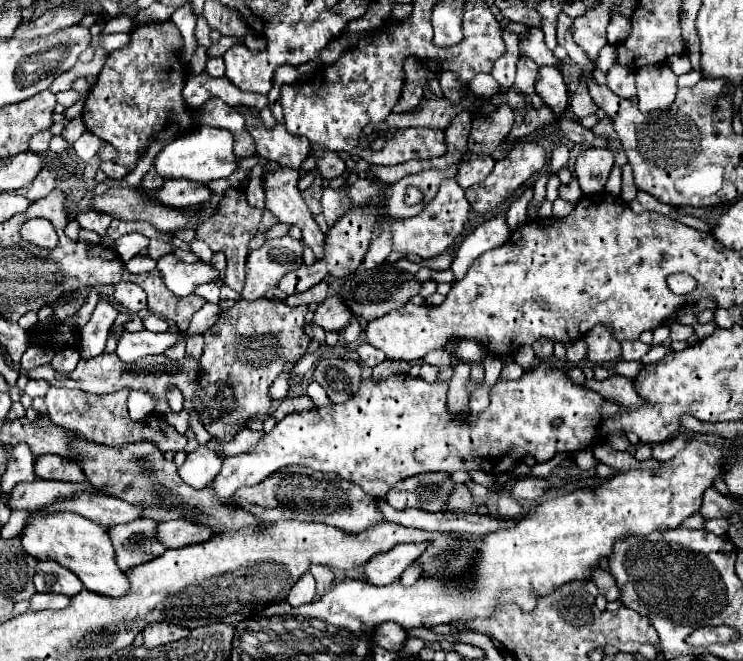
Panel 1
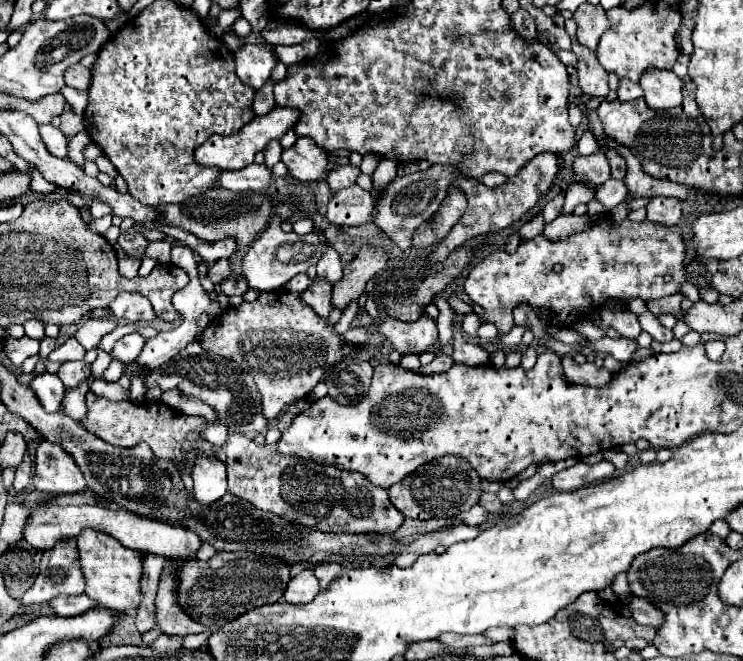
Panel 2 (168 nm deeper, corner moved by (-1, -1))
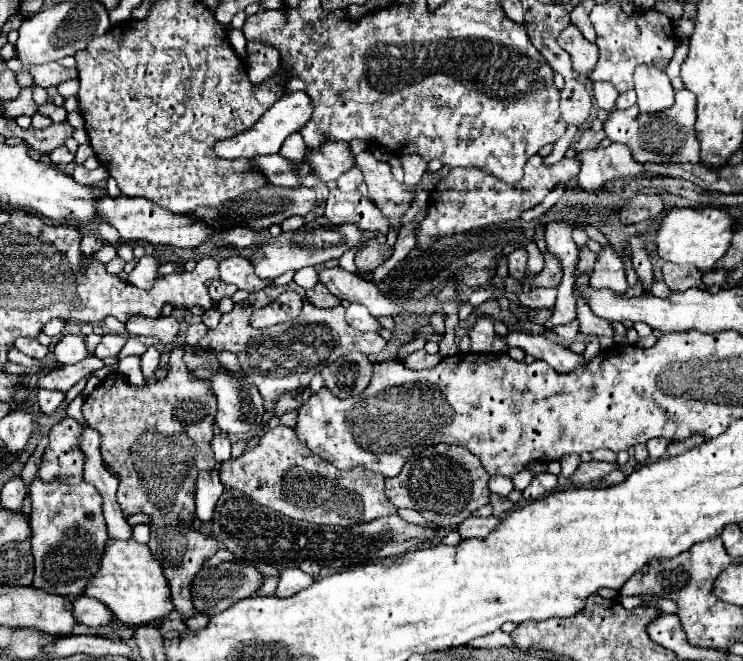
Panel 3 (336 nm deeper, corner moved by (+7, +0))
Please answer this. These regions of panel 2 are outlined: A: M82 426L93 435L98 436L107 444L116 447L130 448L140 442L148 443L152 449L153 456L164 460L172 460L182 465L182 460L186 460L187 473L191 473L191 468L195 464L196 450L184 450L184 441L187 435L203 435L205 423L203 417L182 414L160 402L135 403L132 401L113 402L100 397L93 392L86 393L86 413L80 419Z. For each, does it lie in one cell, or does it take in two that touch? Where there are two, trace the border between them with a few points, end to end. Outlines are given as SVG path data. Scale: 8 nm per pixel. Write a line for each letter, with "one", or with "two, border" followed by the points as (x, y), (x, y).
A: one

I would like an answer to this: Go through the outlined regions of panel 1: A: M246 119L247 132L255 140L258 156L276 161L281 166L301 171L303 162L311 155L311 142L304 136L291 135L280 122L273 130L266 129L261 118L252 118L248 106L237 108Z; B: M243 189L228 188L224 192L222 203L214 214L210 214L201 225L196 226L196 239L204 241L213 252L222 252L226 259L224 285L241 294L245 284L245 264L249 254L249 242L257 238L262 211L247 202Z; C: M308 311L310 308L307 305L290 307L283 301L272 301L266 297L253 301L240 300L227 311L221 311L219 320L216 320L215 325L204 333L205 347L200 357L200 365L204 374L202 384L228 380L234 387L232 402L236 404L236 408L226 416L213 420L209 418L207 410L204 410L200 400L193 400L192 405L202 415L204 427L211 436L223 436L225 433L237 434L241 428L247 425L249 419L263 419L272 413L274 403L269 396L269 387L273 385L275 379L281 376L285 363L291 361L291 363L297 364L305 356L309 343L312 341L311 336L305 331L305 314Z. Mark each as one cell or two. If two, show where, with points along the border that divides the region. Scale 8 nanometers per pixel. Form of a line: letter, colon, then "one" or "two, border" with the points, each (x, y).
A: one
B: one
C: one

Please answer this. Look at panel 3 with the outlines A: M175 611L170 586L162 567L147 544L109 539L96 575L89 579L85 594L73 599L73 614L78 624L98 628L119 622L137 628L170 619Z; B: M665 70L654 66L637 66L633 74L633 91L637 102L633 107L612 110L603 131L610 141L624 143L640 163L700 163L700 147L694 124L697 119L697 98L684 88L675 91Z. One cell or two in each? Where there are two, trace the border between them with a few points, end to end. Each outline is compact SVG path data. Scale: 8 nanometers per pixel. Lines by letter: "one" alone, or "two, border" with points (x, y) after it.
A: two, border (85, 594), (100, 600), (116, 620)
B: two, border (675, 91), (673, 104), (663, 110), (651, 113), (642, 112), (635, 103)

